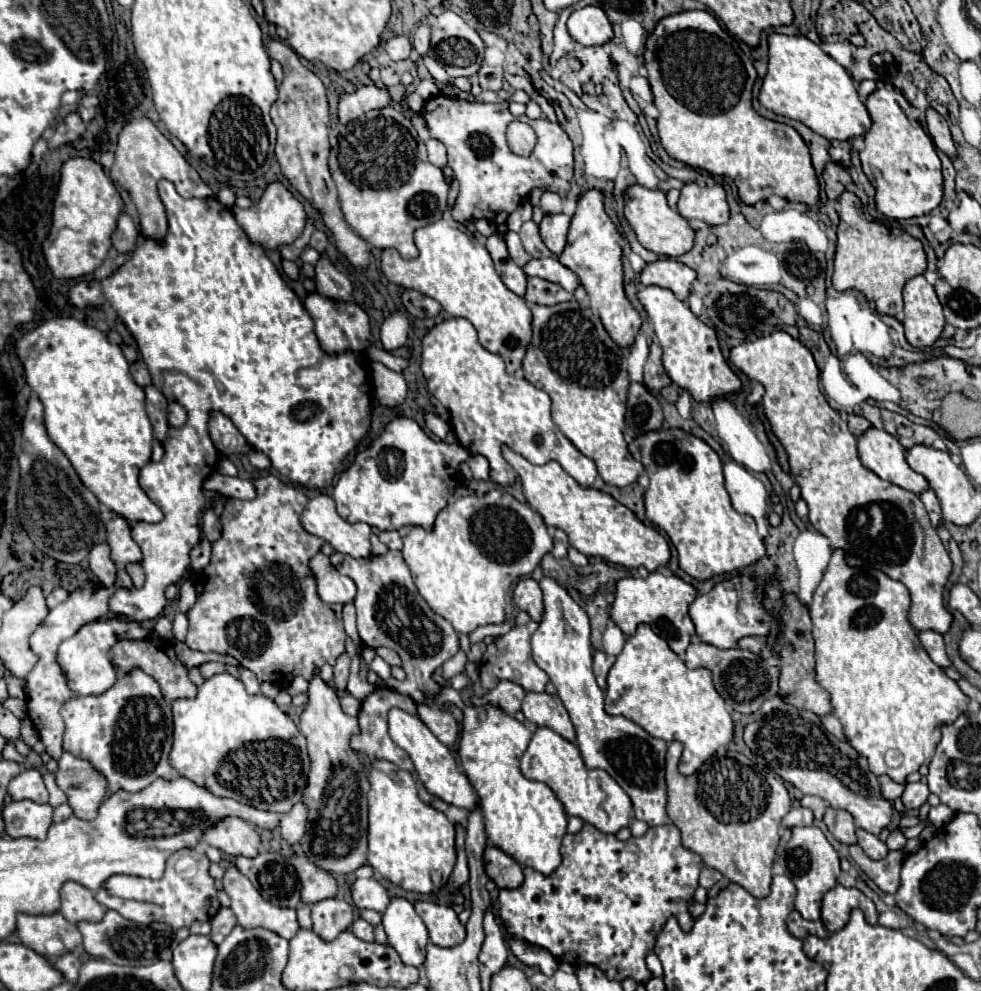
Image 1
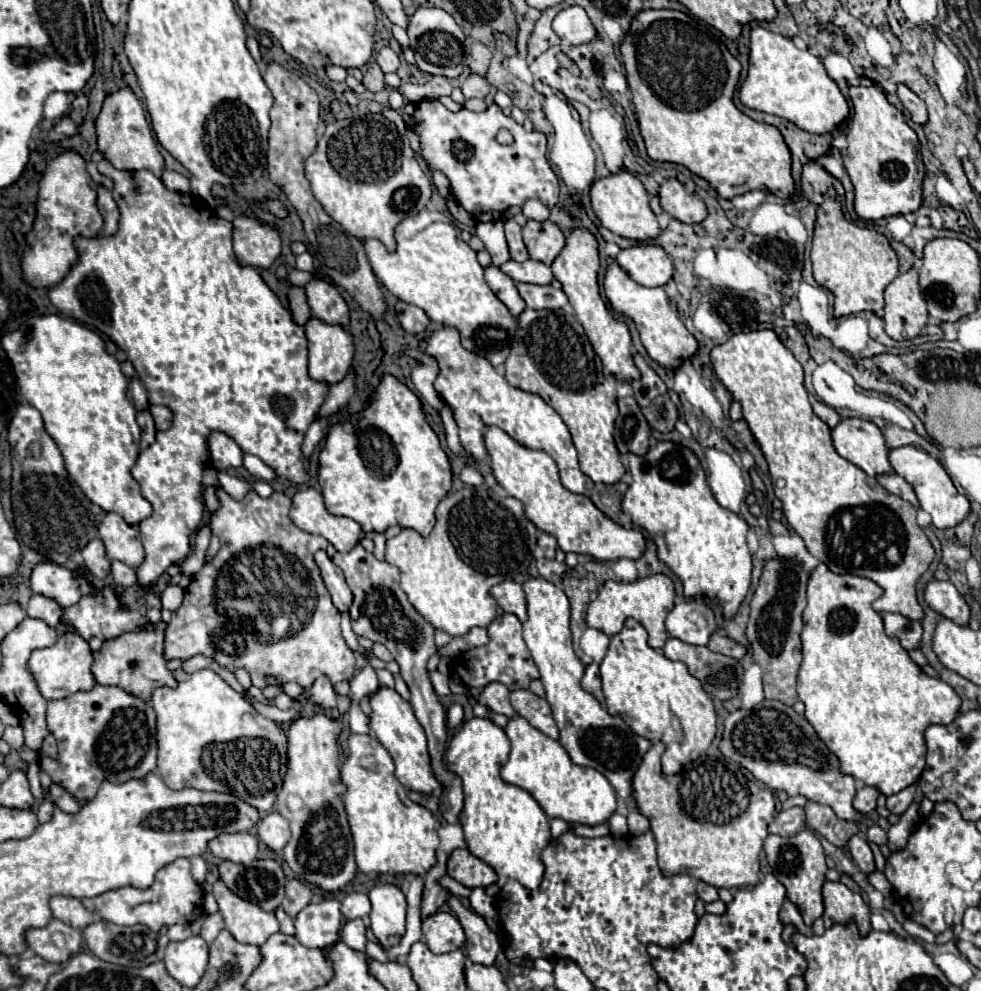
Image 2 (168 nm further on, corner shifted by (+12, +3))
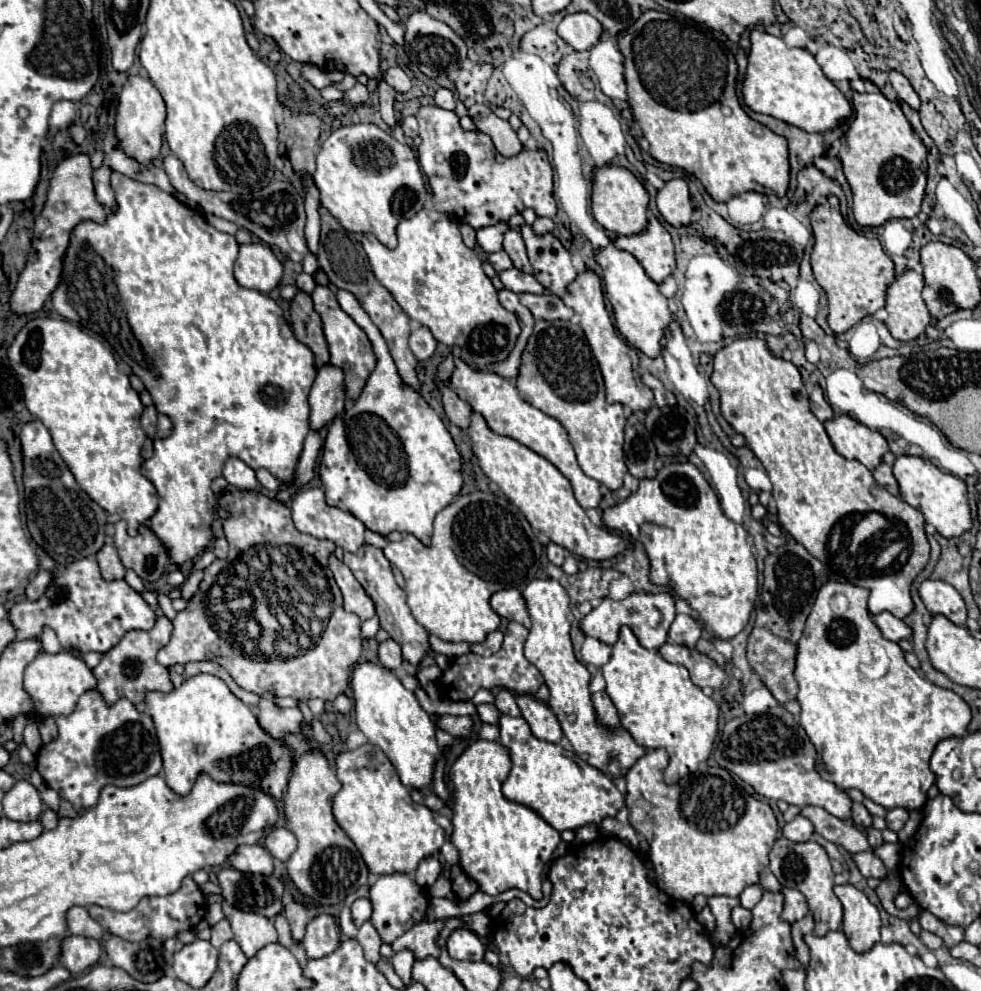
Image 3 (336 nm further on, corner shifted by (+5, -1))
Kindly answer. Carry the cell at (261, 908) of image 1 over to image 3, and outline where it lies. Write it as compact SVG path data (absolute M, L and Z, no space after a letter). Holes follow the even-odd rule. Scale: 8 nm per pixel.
M222 902L222 908L224 908L226 920L232 926L234 940L238 942L238 946L242 948L246 958L256 956L256 952L260 948L278 940L278 934L276 934L276 928L274 928L272 920L268 920L260 914L250 914L250 912L236 910L234 906L230 906L226 902Z

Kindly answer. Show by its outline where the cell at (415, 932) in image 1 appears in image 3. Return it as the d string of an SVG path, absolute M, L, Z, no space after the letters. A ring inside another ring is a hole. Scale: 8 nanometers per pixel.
M390 874L390 876L378 876L378 880L370 886L368 898L372 902L372 926L378 930L382 942L392 944L398 936L402 936L406 930L410 930L414 924L422 922L426 918L428 910L428 890L418 886L416 880L410 874Z

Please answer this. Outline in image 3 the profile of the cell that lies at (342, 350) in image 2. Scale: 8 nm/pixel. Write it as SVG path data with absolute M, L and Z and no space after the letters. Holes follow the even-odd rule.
M326 364L318 370L316 382L310 390L310 428L322 430L328 422L332 422L344 410L344 390L342 390L344 374L340 368Z

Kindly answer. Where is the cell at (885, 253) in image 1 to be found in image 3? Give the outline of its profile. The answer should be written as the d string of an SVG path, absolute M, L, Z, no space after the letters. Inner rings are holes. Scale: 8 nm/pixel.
M830 204L816 206L810 214L814 230L814 246L810 254L816 282L824 288L828 298L828 326L842 334L864 316L874 314L884 306L884 292L894 282L894 262L882 250L880 240L866 238L854 232L842 218L840 210Z

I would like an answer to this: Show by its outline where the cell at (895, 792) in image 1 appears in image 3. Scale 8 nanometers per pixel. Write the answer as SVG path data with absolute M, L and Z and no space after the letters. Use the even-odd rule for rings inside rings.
M858 802L852 804L852 820L856 826L864 826L864 828L868 828L872 824L872 816L864 808L864 804L858 804Z

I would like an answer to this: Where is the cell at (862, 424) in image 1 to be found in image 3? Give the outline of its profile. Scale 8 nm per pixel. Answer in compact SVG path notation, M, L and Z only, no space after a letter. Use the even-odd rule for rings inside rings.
M814 384L814 386L812 386L812 392L810 392L810 410L812 410L812 414L814 414L820 422L826 422L826 420L830 420L830 418L834 416L832 408L830 408L830 404L826 402L826 398L824 398L824 394L822 394L822 388L820 388L818 384Z

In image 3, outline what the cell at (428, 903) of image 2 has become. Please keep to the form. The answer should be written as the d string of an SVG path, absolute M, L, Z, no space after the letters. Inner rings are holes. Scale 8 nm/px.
M422 920L412 930L408 930L406 934L402 934L402 938L396 938L392 942L392 950L394 952L410 950L416 960L422 960L422 958L438 958L440 948L436 946L436 938L438 938L442 926L444 926L442 920L438 920L438 922Z

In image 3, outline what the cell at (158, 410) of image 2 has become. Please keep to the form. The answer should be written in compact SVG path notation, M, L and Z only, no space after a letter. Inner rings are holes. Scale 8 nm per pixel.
M158 414L158 430L156 430L156 436L158 438L168 438L172 432L172 422L168 416L164 414Z

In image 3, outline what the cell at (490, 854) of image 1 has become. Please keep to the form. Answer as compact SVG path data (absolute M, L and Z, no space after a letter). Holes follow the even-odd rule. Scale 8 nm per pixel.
M458 864L450 868L450 880L452 880L452 892L456 894L458 900L468 900L478 890L478 886L460 870Z

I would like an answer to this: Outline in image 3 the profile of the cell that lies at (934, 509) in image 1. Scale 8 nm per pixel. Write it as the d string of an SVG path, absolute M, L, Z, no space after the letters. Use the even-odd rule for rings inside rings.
M880 462L876 468L874 468L874 478L876 478L876 482L880 484L880 486L884 486L890 494L894 494L894 496L898 496L900 492L898 492L898 484L896 484L896 478L894 478L894 474L892 474L892 468L886 464L886 462Z

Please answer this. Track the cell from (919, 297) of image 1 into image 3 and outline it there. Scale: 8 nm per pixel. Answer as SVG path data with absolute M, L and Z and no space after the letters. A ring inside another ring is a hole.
M906 270L886 288L886 326L890 334L902 342L924 334L930 324L930 312L922 300L924 276Z

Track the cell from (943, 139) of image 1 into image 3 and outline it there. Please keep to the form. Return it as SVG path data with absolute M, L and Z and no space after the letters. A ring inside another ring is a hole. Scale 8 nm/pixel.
M890 70L890 84L892 84L892 88L896 90L896 94L904 100L904 102L908 102L914 110L918 110L920 108L920 98L918 98L918 94L914 92L914 88L910 86L910 82L898 72L898 70Z

